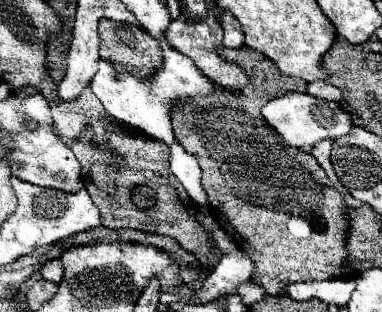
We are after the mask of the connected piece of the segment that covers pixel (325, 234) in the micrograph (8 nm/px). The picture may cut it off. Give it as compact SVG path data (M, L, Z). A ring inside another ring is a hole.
M239 47L225 49L219 55L239 67L249 77L247 87L239 91L225 91L219 87L211 97L185 99L173 105L171 121L177 143L191 155L195 155L201 167L201 183L209 197L211 215L219 225L231 233L241 251L251 255L255 263L253 281L259 283L269 295L281 295L287 283L313 281L313 279L339 279L343 275L357 277L355 271L347 269L347 205L343 197L329 187L325 171L319 167L313 155L287 145L281 135L267 125L261 115L261 107L271 99L283 95L283 91L305 91L307 83L297 77L283 75L271 59L263 57L259 51Z

